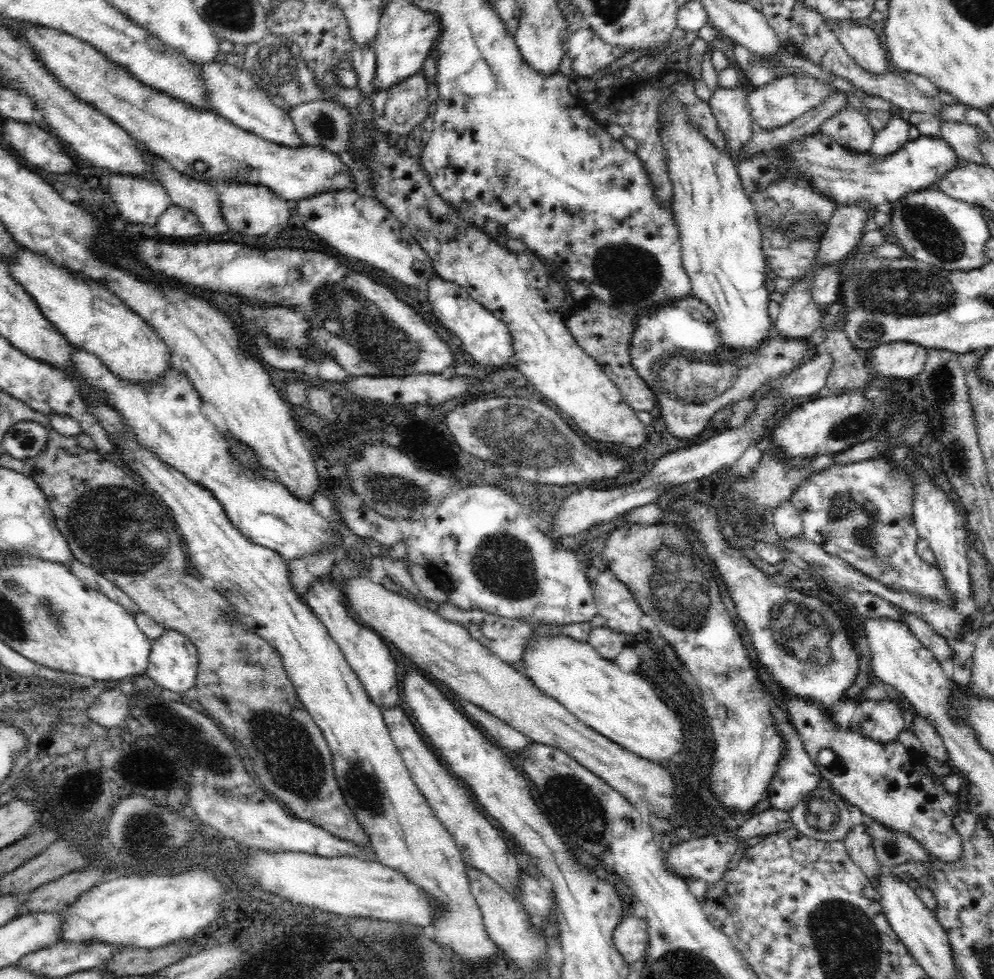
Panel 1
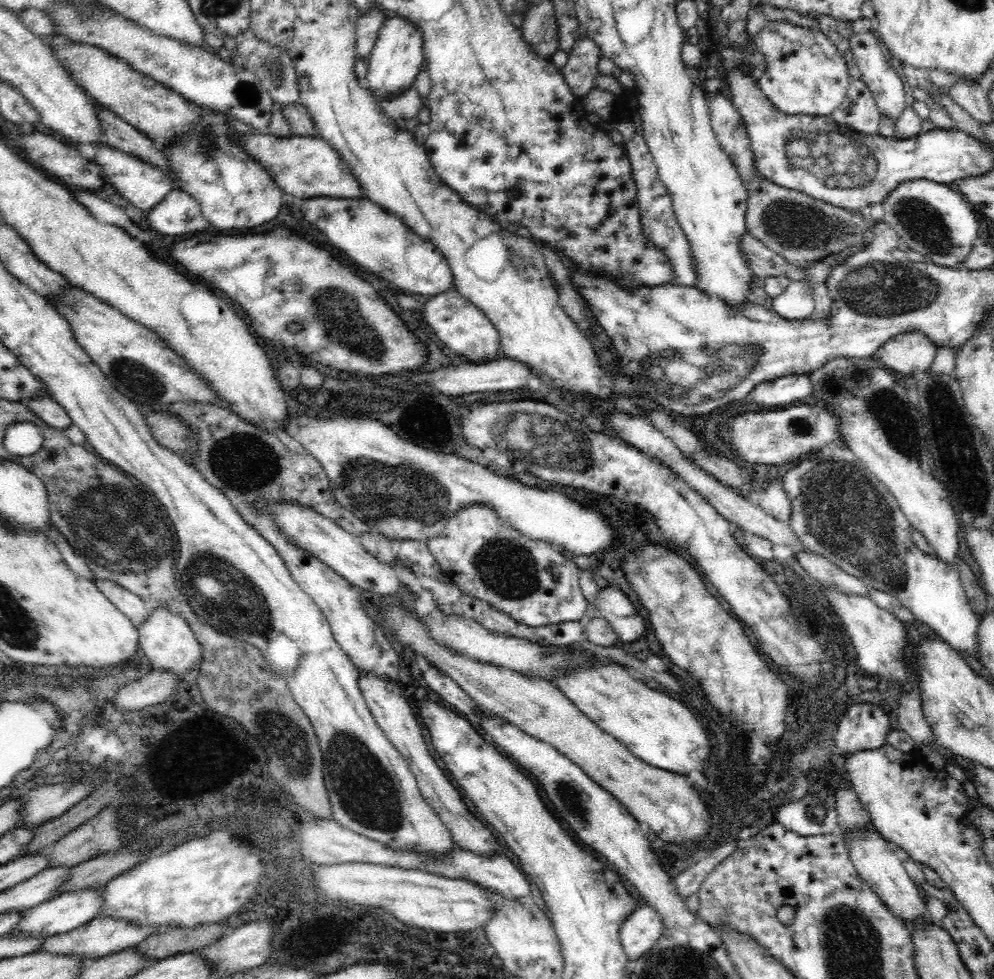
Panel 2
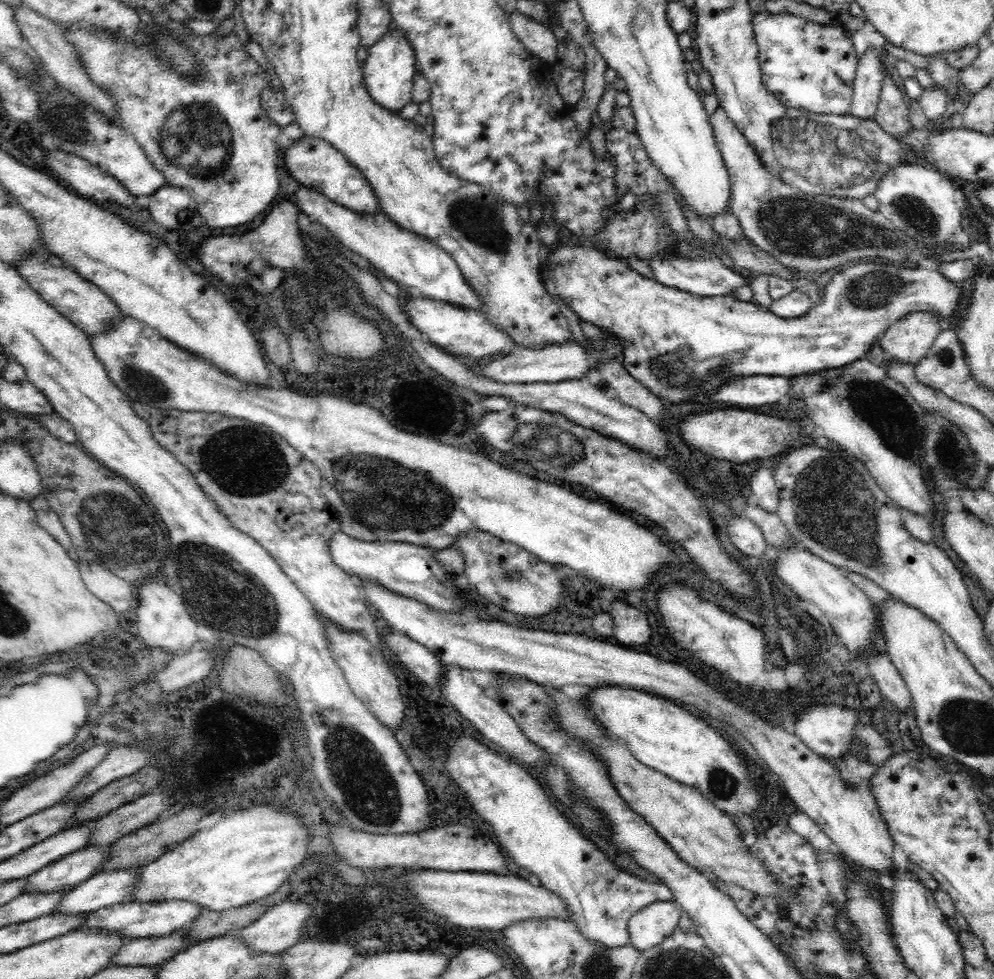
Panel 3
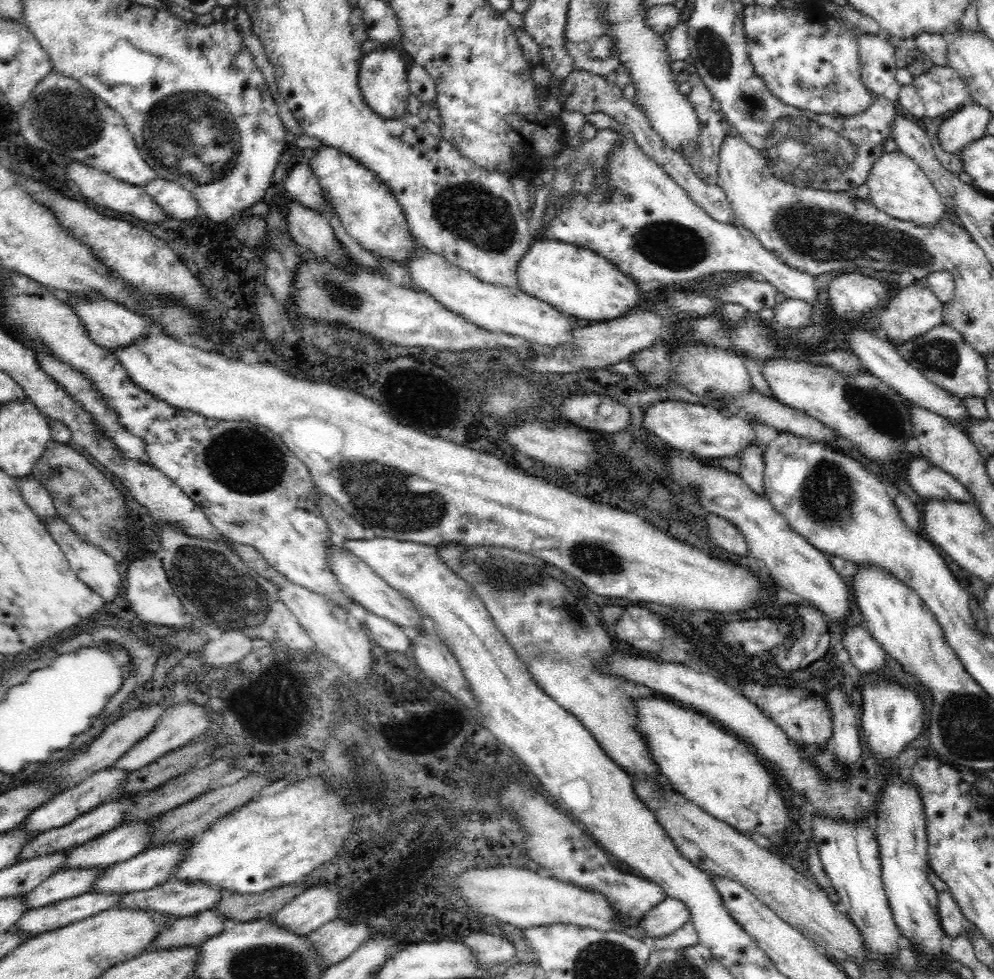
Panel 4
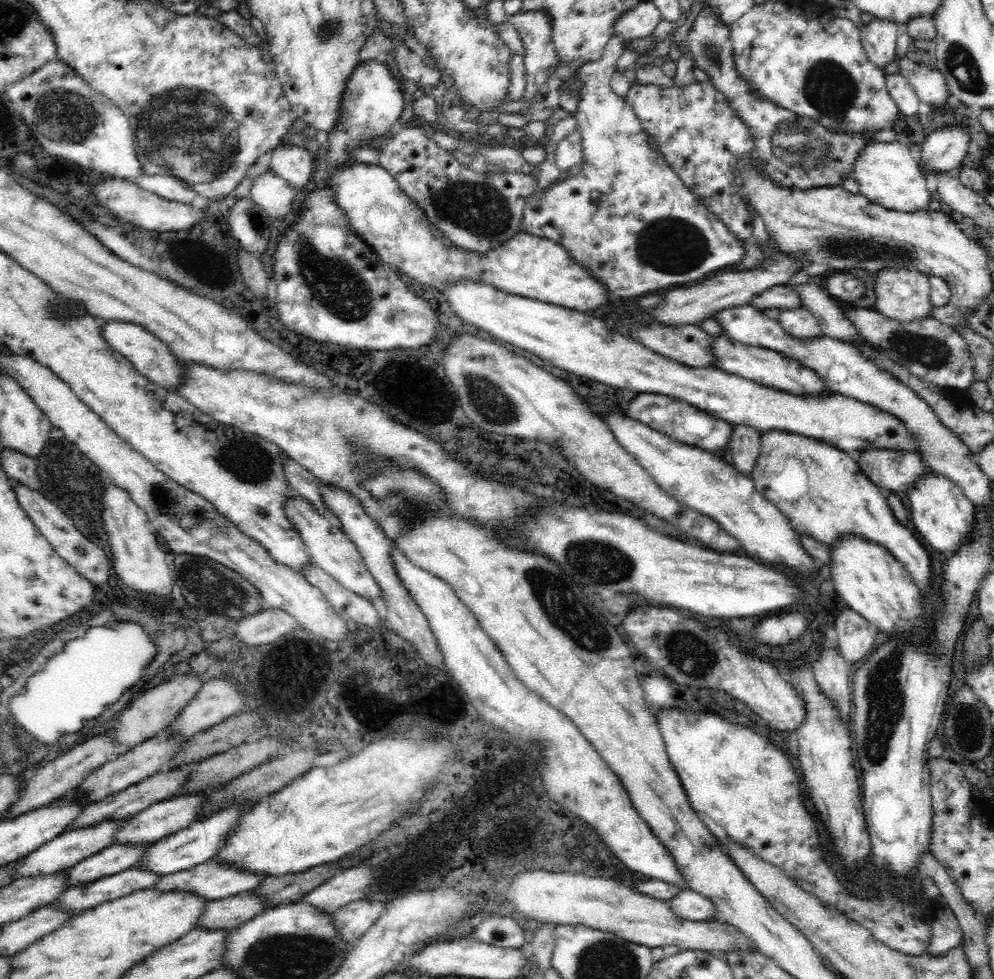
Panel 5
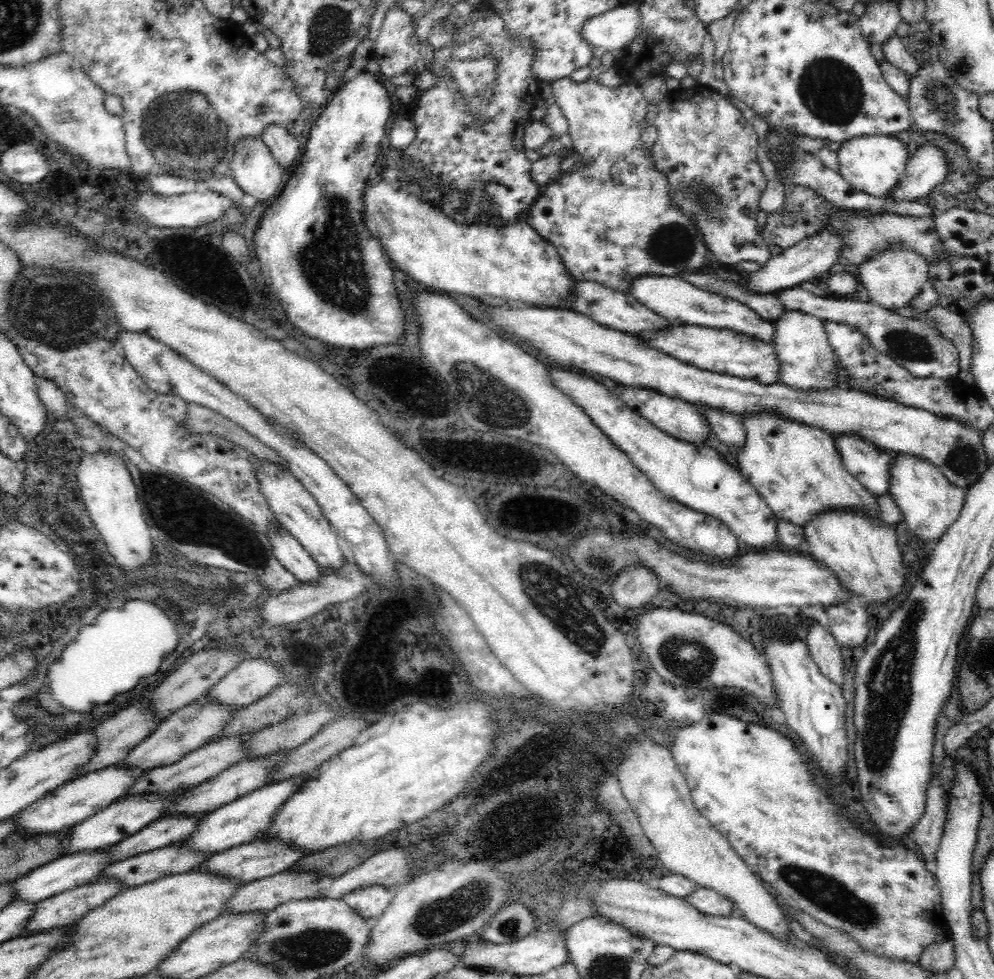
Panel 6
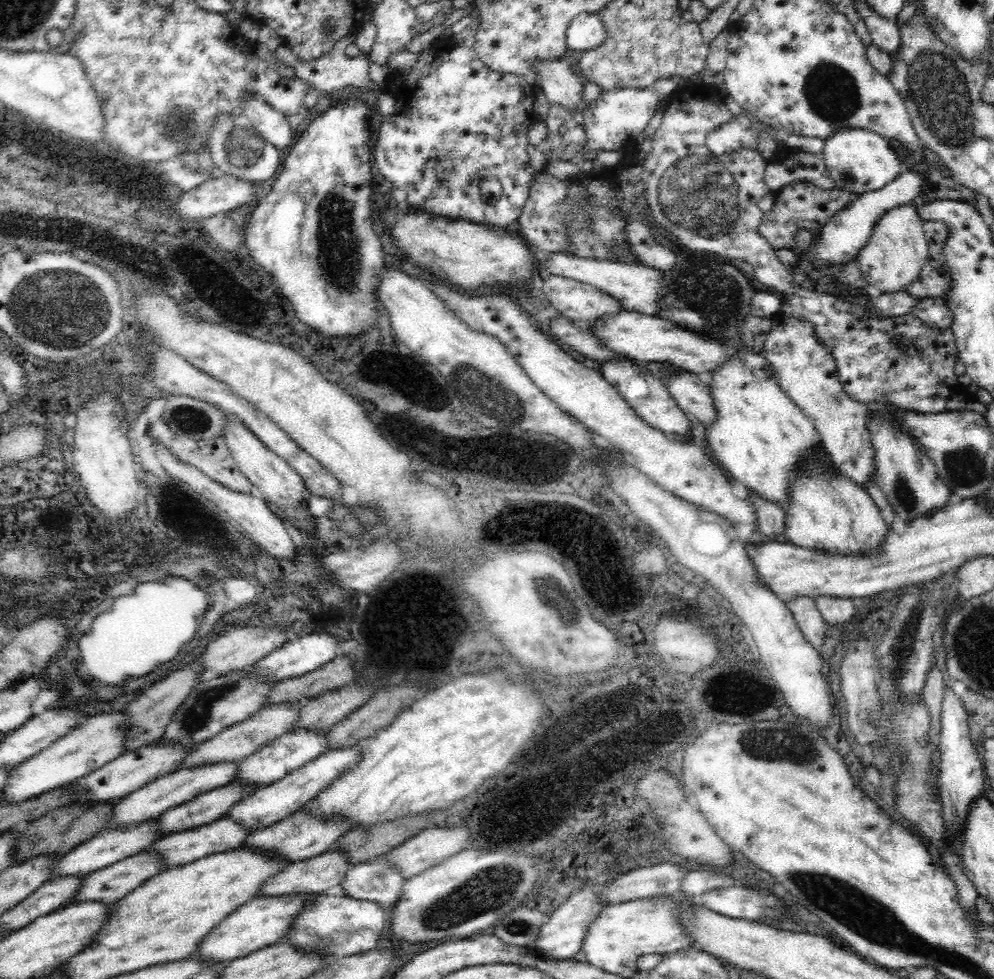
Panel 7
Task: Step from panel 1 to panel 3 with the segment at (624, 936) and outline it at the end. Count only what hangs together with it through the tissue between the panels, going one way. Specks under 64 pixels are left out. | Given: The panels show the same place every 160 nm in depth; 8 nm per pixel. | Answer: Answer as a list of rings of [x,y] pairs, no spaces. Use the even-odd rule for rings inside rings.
[[[674,900],[653,902],[628,921],[628,932],[634,948],[640,952],[660,944],[678,928],[681,909]]]

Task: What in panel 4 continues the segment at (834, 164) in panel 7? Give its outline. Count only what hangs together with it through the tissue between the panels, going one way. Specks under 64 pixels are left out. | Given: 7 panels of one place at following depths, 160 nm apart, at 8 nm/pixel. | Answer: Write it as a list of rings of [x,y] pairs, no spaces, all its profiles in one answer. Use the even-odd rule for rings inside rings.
[[[899,149],[893,152],[885,151],[878,161],[872,164],[864,183],[874,206],[890,214],[892,218],[914,222],[916,225],[932,225],[950,216],[940,193],[932,186],[924,171]]]

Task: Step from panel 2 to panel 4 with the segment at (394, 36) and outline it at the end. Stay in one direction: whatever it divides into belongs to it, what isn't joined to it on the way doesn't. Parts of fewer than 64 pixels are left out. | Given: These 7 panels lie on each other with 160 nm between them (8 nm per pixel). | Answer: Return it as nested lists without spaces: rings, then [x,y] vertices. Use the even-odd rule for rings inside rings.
[[[380,47],[363,55],[358,70],[358,87],[364,104],[385,120],[396,120],[409,114],[407,106],[411,95],[406,78],[406,64],[394,47]]]

